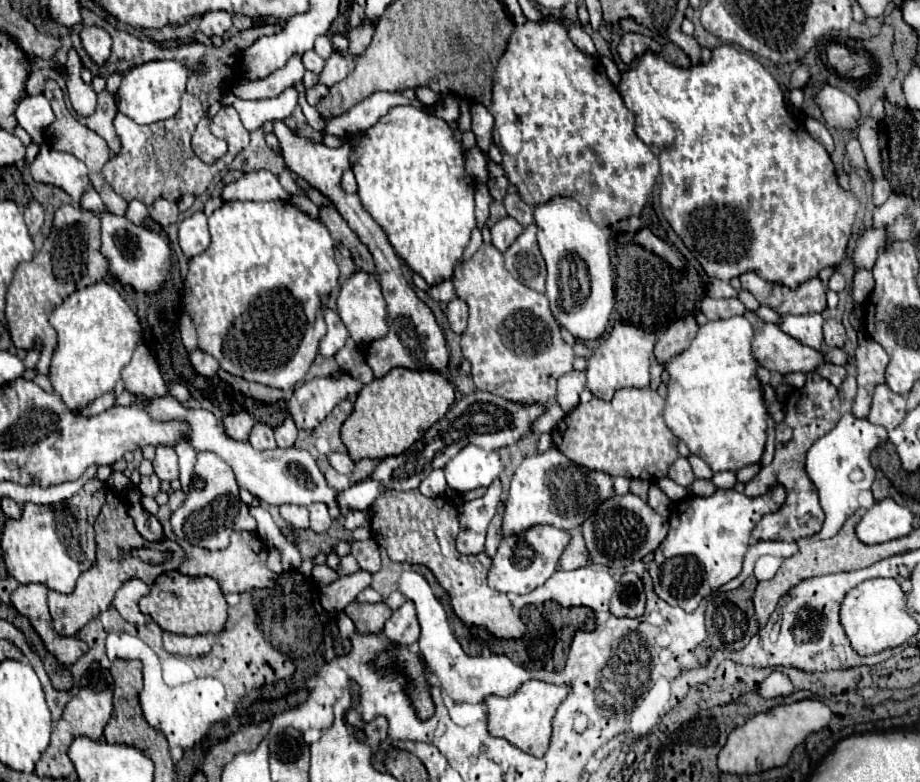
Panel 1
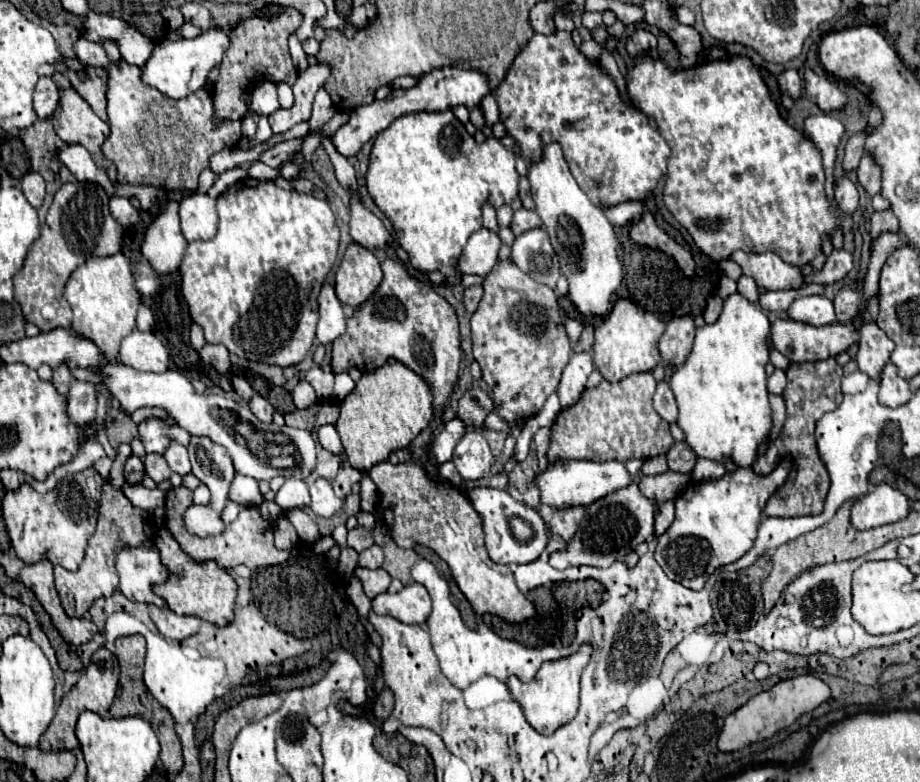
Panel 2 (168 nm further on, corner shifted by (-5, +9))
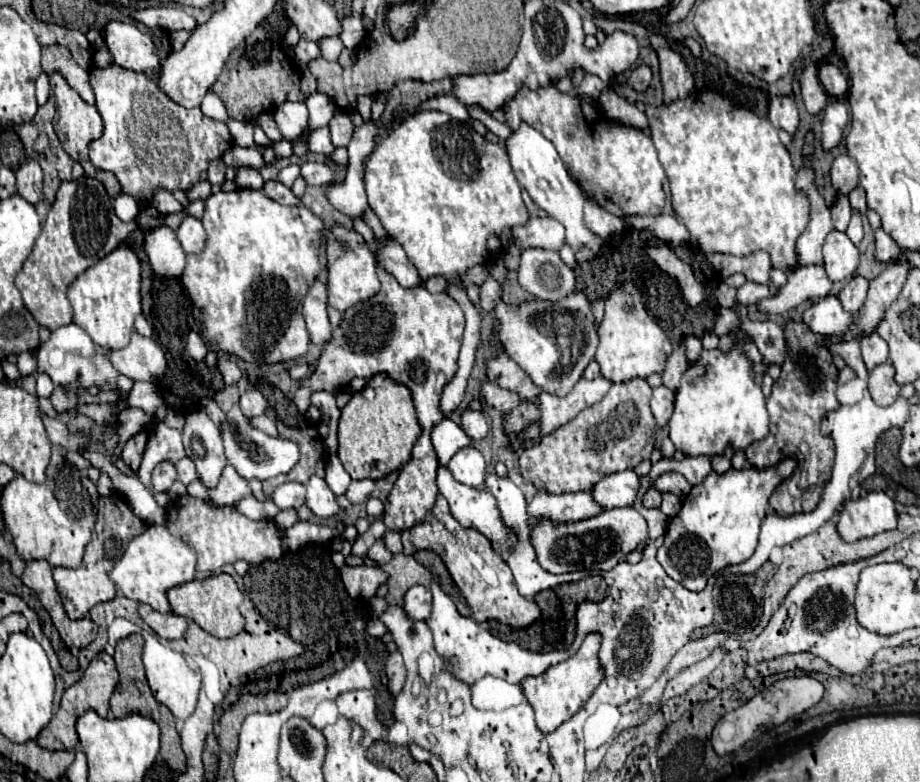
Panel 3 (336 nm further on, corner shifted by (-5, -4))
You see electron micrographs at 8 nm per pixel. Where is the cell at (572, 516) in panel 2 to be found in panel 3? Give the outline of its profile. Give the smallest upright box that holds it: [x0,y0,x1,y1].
[528,492,602,522]

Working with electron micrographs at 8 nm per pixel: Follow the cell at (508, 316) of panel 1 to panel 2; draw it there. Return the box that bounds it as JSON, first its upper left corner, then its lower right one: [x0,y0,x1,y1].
[472,259,572,421]

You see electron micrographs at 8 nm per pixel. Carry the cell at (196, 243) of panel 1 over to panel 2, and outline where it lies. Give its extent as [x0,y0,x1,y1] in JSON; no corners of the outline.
[180,193,216,243]

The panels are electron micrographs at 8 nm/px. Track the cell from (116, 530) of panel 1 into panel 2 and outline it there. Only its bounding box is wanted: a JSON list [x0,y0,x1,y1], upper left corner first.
[54,483,152,617]

